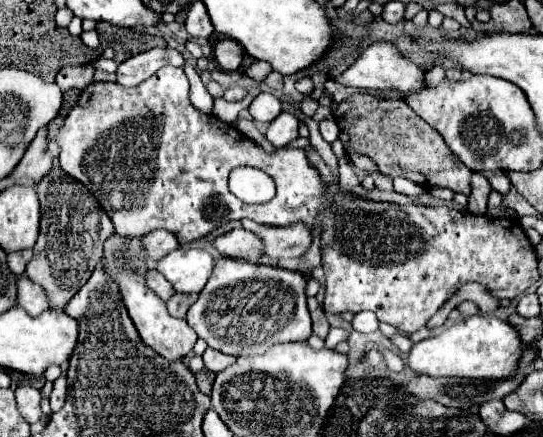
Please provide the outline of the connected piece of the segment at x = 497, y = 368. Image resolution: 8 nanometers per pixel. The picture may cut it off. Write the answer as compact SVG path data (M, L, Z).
M471 315L461 319L459 323L445 329L441 335L427 337L413 345L407 363L415 373L425 373L431 377L467 377L467 379L505 379L513 377L513 369L517 369L517 361L521 361L523 345L517 337L517 331L503 319L493 315Z

